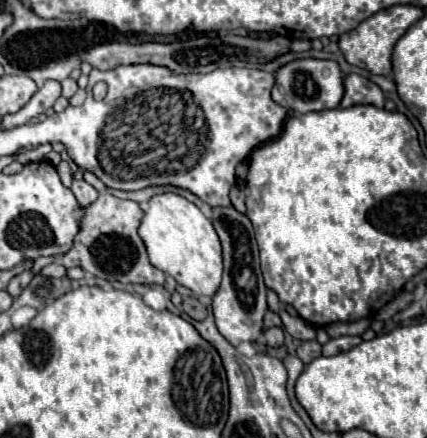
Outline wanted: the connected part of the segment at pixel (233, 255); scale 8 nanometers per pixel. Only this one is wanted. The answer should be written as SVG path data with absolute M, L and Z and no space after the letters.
M234 205L212 207L210 213L212 213L210 221L222 243L222 261L224 261L222 283L212 297L216 327L232 345L238 345L242 341L256 341L262 335L262 317L268 307L266 307L266 285L260 273L258 245L254 239L252 223L244 213L236 211Z

